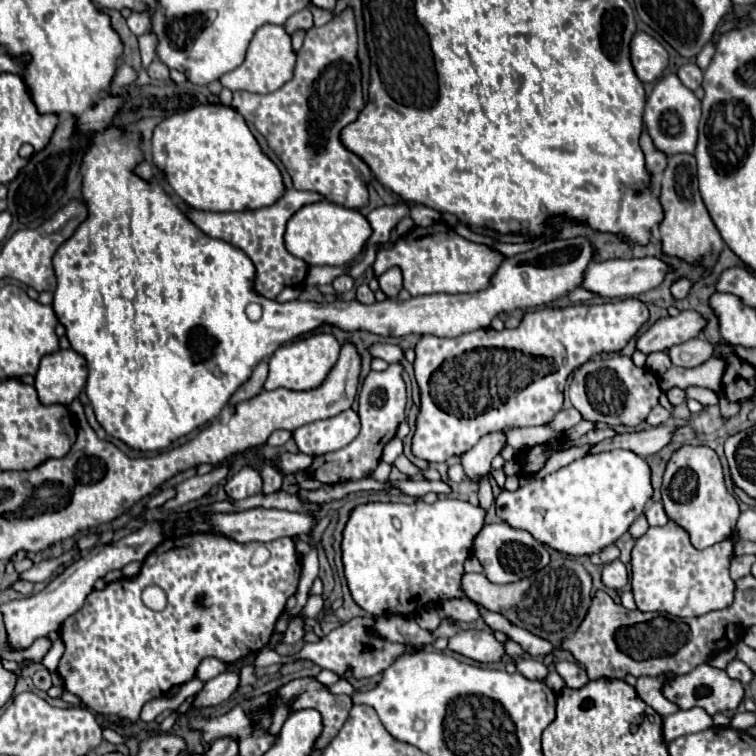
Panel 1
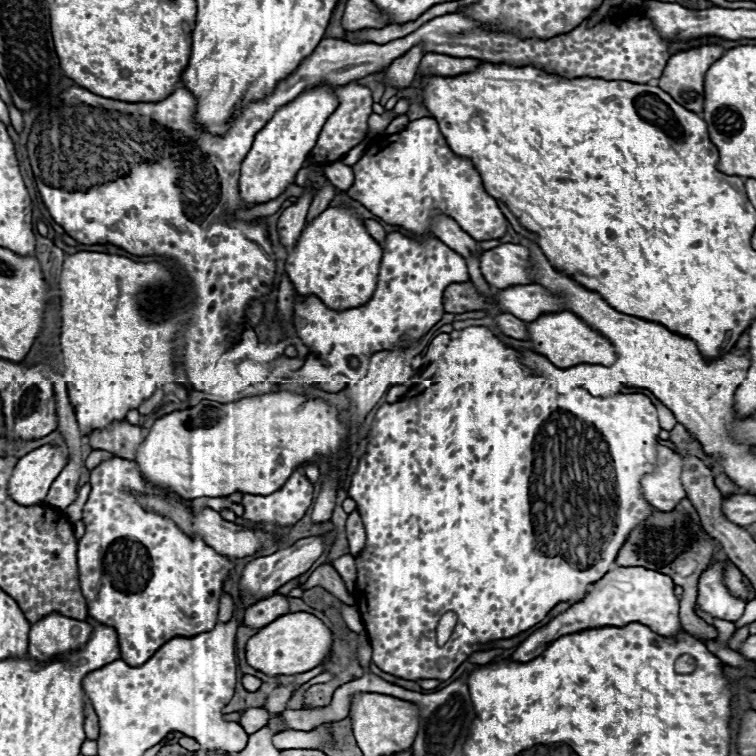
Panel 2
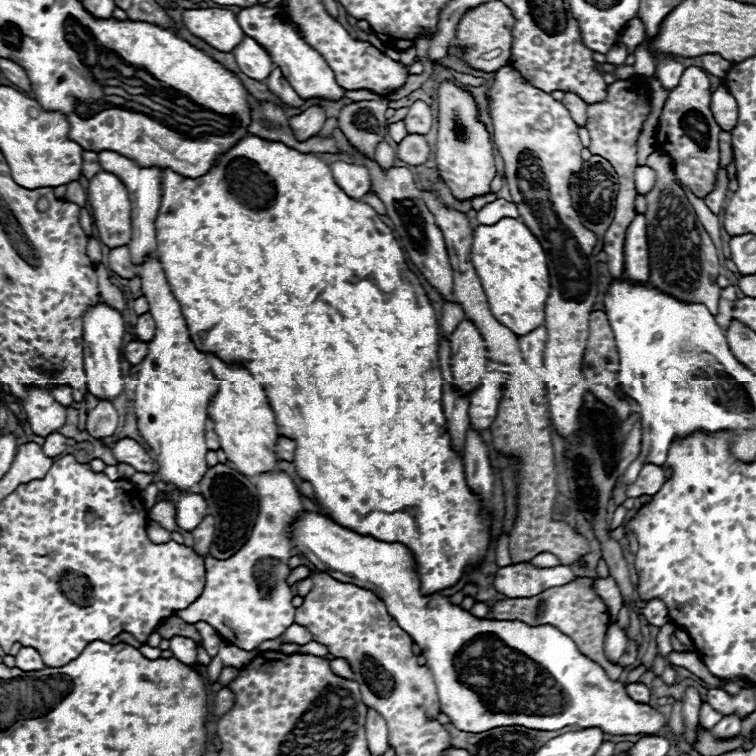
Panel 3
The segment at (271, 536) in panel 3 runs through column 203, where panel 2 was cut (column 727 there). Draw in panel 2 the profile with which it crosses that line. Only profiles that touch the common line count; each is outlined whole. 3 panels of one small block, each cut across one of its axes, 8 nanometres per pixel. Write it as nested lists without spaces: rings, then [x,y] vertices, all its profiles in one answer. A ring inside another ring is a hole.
[[[714,564],[706,572],[702,572],[698,582],[698,604],[704,612],[712,614],[714,618],[738,622],[744,614],[746,602],[728,594],[722,582],[722,564]]]

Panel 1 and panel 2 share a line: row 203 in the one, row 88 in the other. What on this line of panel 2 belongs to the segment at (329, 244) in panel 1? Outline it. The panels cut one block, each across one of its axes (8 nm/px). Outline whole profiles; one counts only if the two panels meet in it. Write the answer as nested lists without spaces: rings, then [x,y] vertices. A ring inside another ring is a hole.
[[[318,86],[302,92],[296,100],[288,102],[268,120],[268,124],[256,134],[252,150],[242,162],[238,192],[240,200],[248,206],[266,204],[278,198],[290,184],[294,184],[296,172],[306,162],[310,150],[314,148],[318,134],[326,122],[326,118],[336,110],[338,100],[332,94],[332,86]]]

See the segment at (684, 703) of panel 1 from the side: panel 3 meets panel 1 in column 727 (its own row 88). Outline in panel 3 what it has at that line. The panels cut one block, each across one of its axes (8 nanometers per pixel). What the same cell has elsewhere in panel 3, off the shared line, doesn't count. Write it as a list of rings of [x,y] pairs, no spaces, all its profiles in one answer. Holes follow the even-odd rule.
[[[688,66],[680,76],[678,86],[668,94],[654,134],[654,140],[658,140],[660,150],[670,154],[670,158],[674,160],[676,176],[698,198],[704,198],[708,192],[714,190],[714,180],[716,180],[718,160],[720,160],[718,134],[722,130],[714,122],[710,110],[710,94],[712,90],[710,90],[708,74],[698,66]]]

